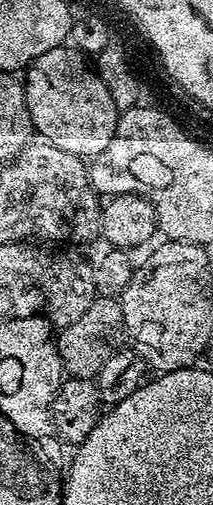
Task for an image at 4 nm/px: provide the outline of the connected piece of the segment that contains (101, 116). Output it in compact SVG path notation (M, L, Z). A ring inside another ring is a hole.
M63 46L48 50L24 72L26 105L34 131L45 143L60 146L68 154L93 158L112 142L120 111L108 94L108 86L91 65L82 61L73 47ZM42 135L42 136L41 136Z

